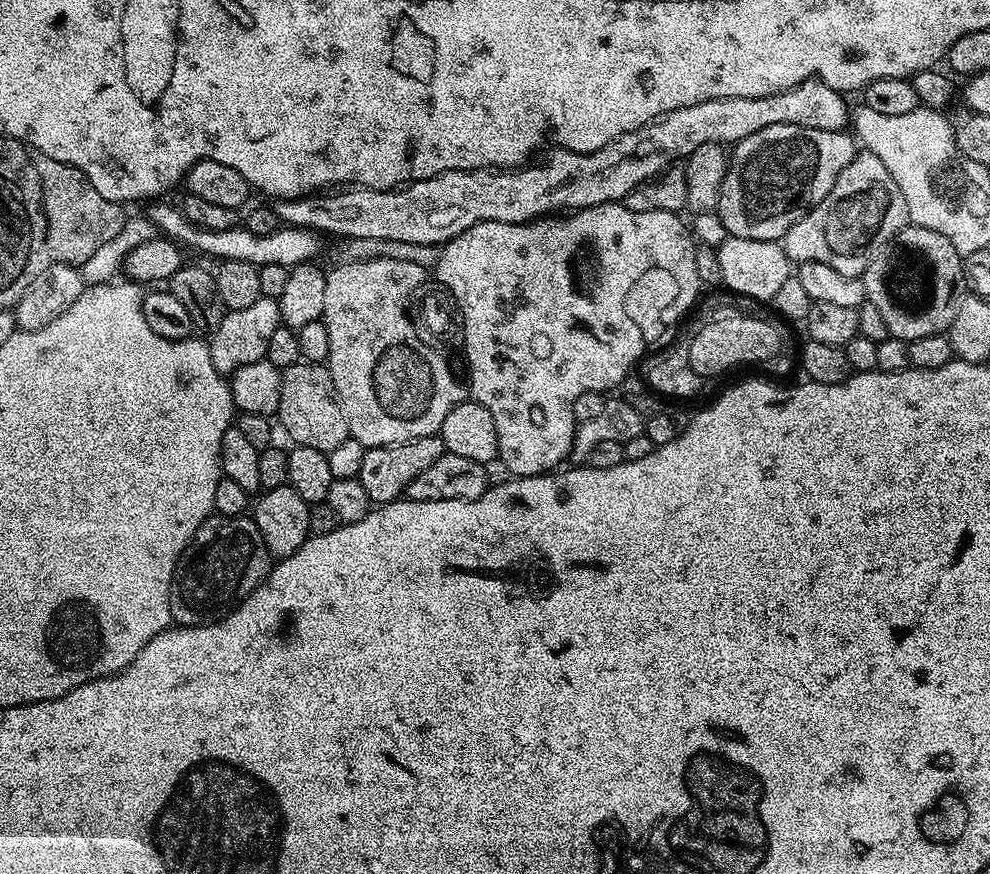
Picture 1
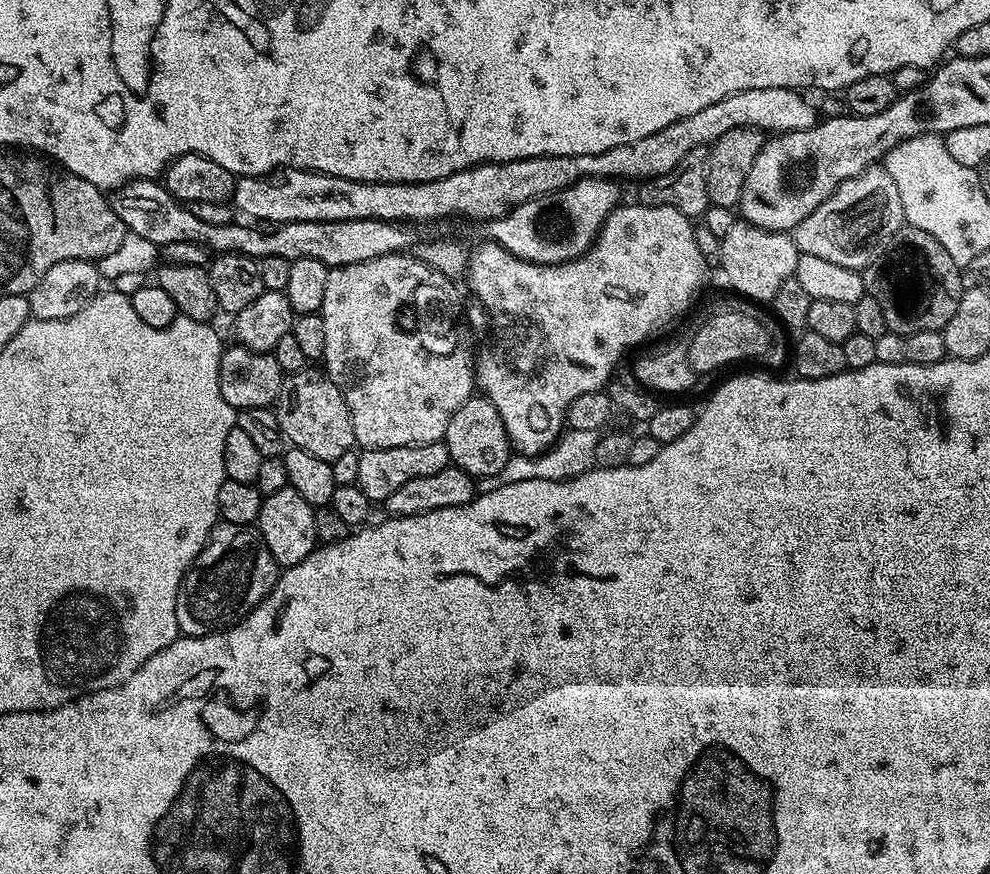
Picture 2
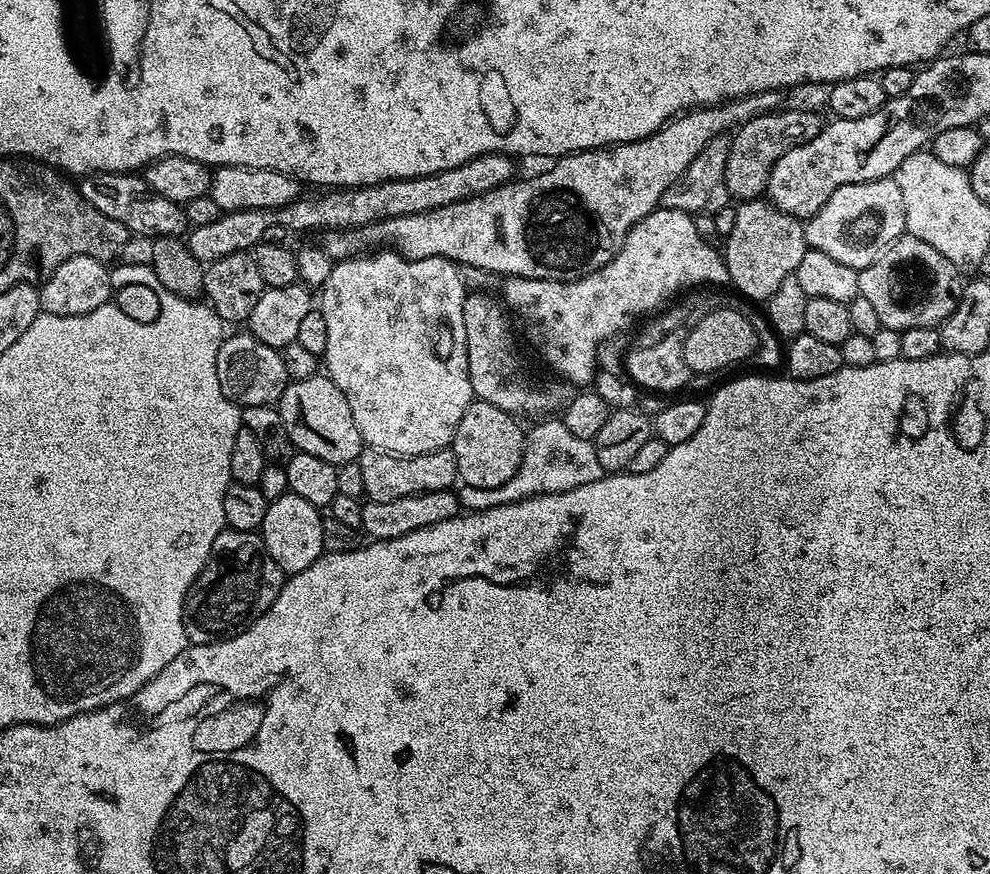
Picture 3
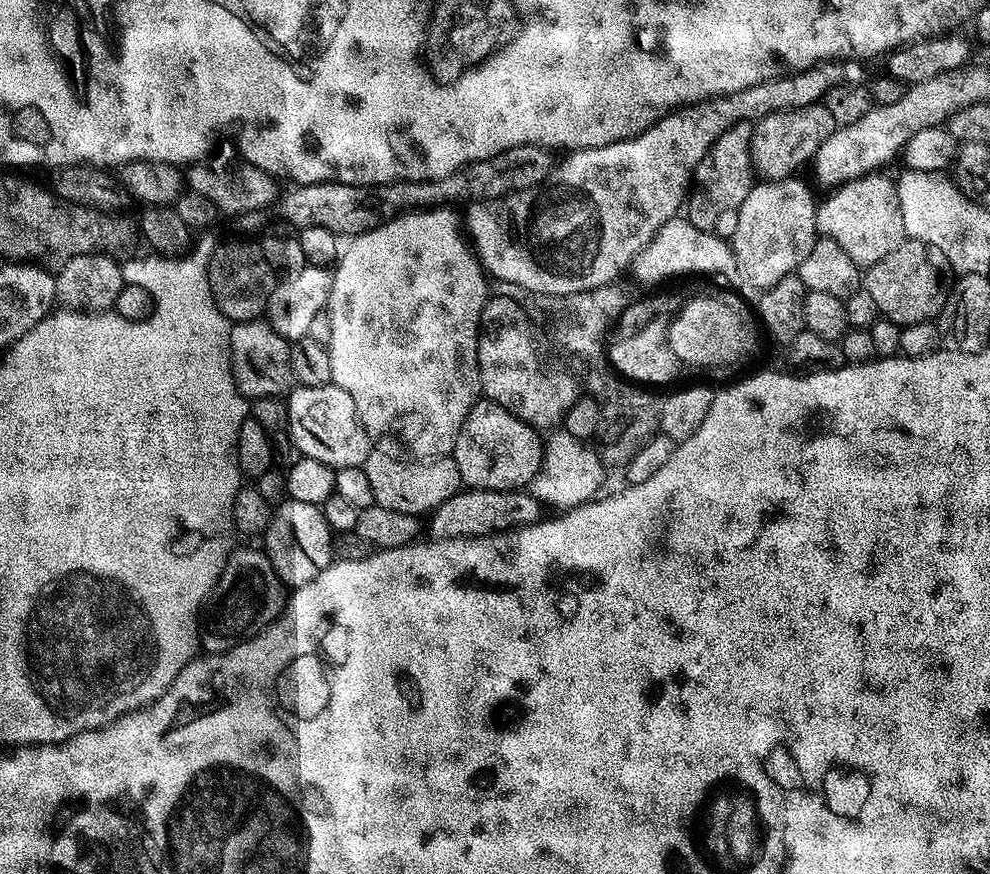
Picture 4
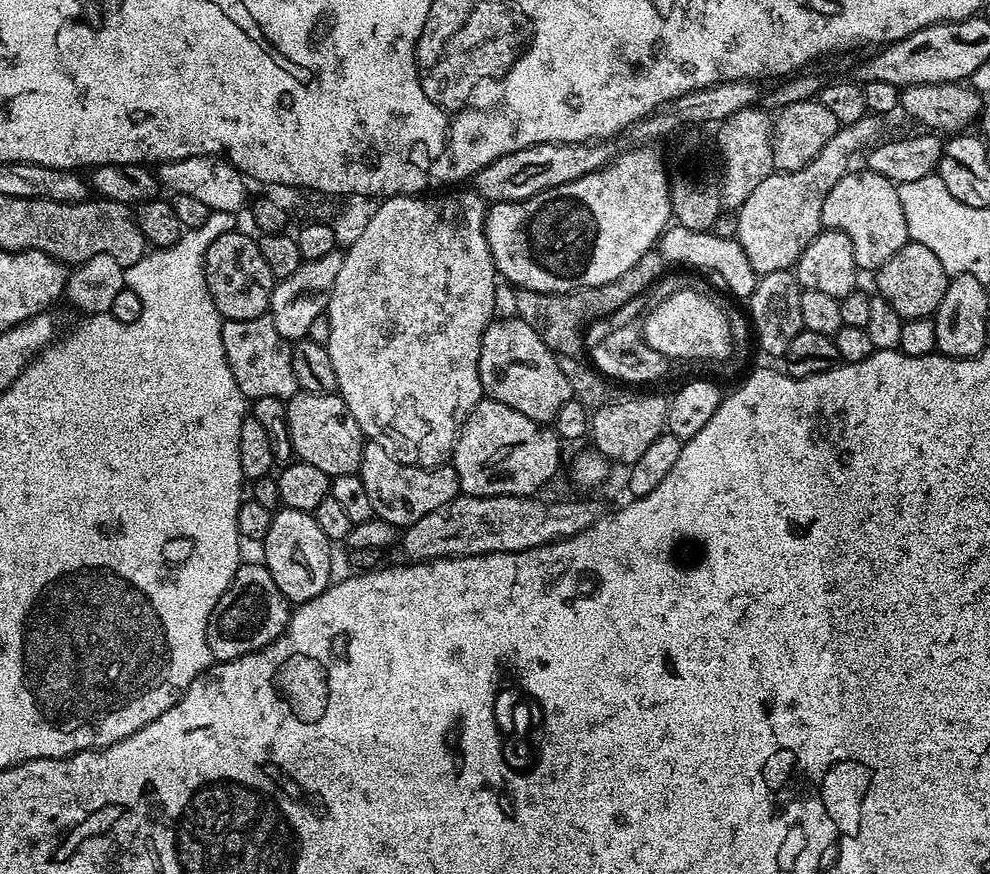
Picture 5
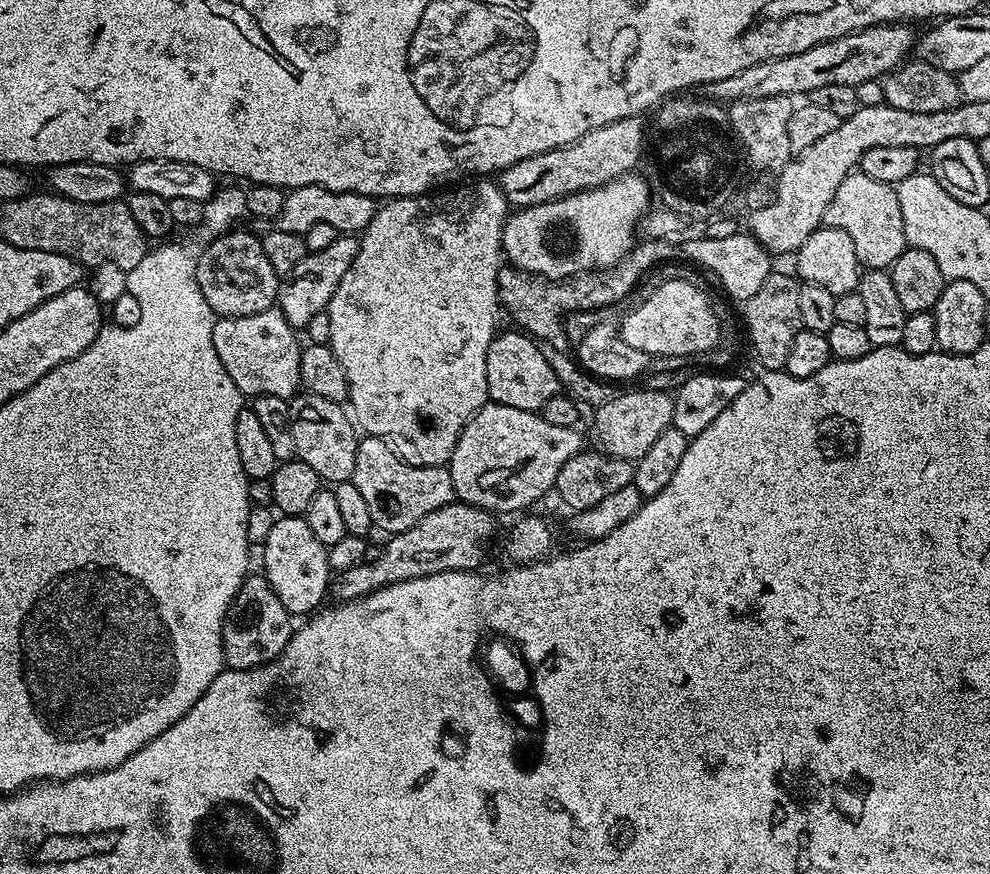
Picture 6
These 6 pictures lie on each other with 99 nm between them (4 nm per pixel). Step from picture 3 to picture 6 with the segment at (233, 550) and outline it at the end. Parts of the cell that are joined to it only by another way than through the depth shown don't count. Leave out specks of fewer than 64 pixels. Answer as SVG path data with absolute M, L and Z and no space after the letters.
M249 575L228 607L228 612L224 615L224 627L220 629L227 667L254 668L257 664L267 664L269 660L273 660L292 637L294 624L291 622L293 623L286 606L278 602L278 594L274 594L263 575Z

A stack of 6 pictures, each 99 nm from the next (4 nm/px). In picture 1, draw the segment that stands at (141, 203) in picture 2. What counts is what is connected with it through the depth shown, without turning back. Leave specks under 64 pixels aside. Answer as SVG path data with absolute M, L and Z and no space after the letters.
M152 202L147 205L146 219L153 224L157 233L177 242L185 249L193 248L206 256L213 256L213 261L233 260L234 262L250 262L257 268L262 266L286 266L288 269L295 264L306 264L317 259L320 252L321 233L311 228L289 228L281 226L274 234L250 234L250 230L237 226L230 230L206 230L184 217L183 211L172 204Z

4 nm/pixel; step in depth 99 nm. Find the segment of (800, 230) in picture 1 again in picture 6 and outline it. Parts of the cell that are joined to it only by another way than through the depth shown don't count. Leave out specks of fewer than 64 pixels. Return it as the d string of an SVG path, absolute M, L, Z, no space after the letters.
M854 170L834 190L830 206L826 206L824 224L829 228L846 230L854 242L861 265L868 270L888 270L906 247L902 226L902 206L898 206L898 194L893 185L874 182L859 170Z

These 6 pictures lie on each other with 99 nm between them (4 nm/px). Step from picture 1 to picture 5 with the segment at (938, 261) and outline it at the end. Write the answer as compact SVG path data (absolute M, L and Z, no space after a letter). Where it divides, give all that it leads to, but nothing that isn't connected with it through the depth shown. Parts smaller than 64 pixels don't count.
M911 242L904 244L902 250L898 250L898 254L894 254L894 258L887 260L881 268L875 269L874 276L875 291L894 306L903 321L935 314L950 279L950 273L927 246Z

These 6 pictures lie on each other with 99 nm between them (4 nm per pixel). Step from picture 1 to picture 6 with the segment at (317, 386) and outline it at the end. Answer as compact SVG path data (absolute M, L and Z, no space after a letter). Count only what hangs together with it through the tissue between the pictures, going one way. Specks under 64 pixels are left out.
M300 394L291 401L290 407L295 459L306 462L306 466L311 466L314 474L318 474L321 481L329 485L335 486L344 480L351 480L358 435L353 417L346 411L345 405L335 404L326 398Z

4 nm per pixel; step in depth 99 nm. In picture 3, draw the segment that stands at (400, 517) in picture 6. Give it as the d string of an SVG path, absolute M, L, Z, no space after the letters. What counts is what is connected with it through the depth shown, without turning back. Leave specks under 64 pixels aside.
M365 447L360 453L362 466L362 486L364 496L374 502L394 502L394 498L406 498L423 492L449 490L457 483L456 459L451 447L434 450L417 456L394 456L390 452L380 452L376 448Z

